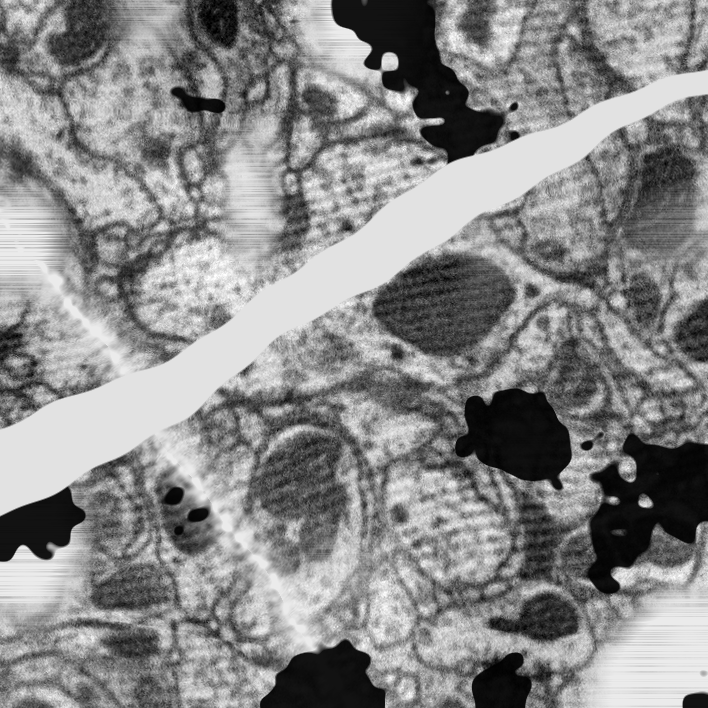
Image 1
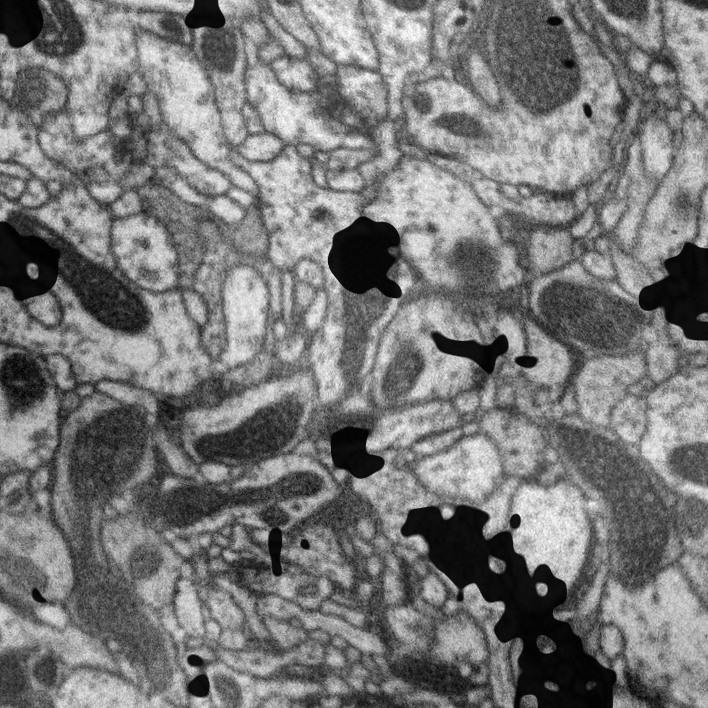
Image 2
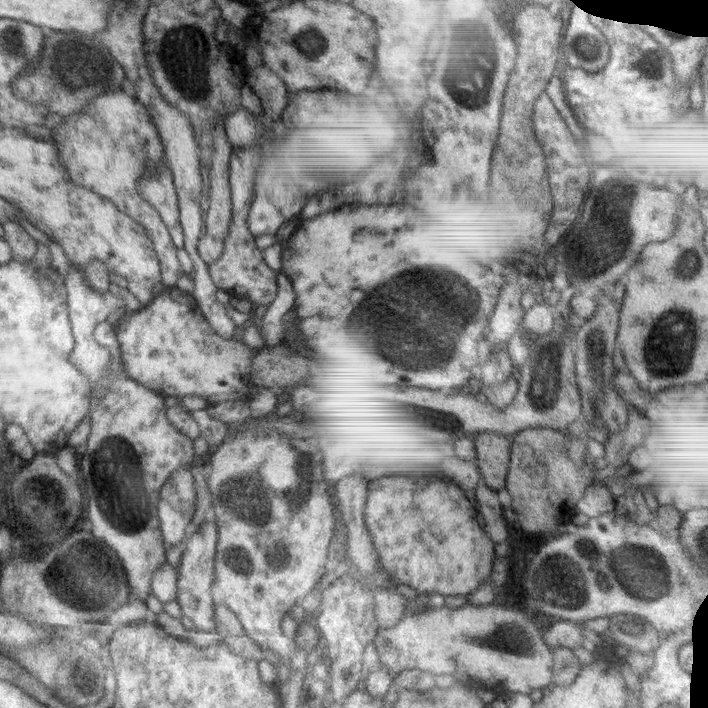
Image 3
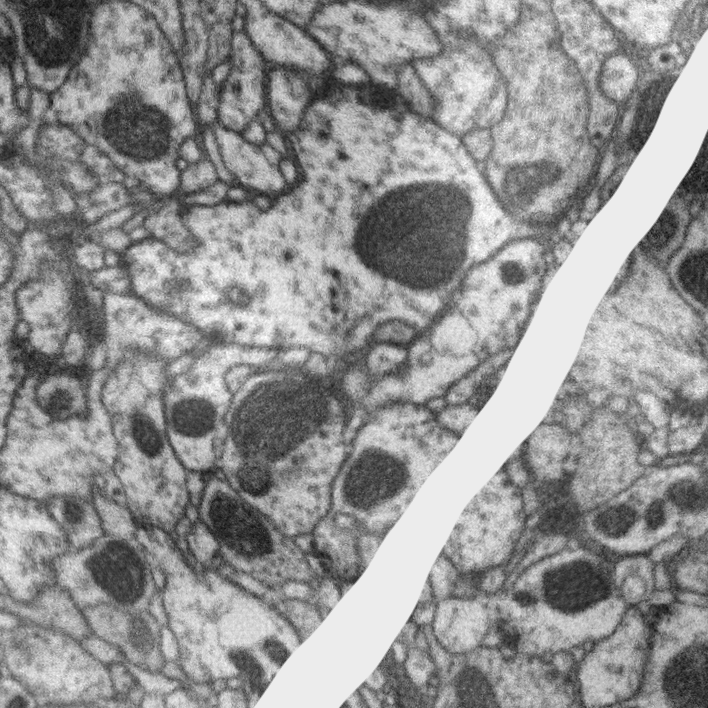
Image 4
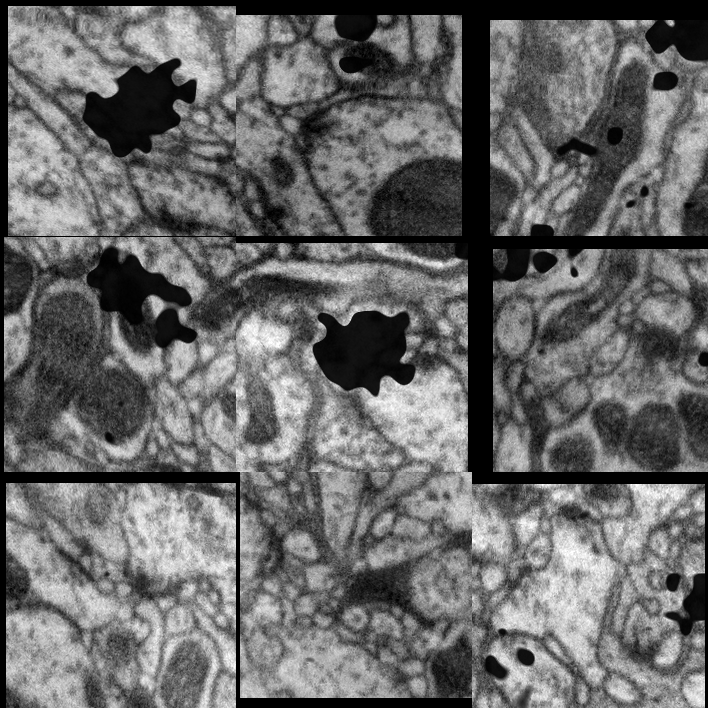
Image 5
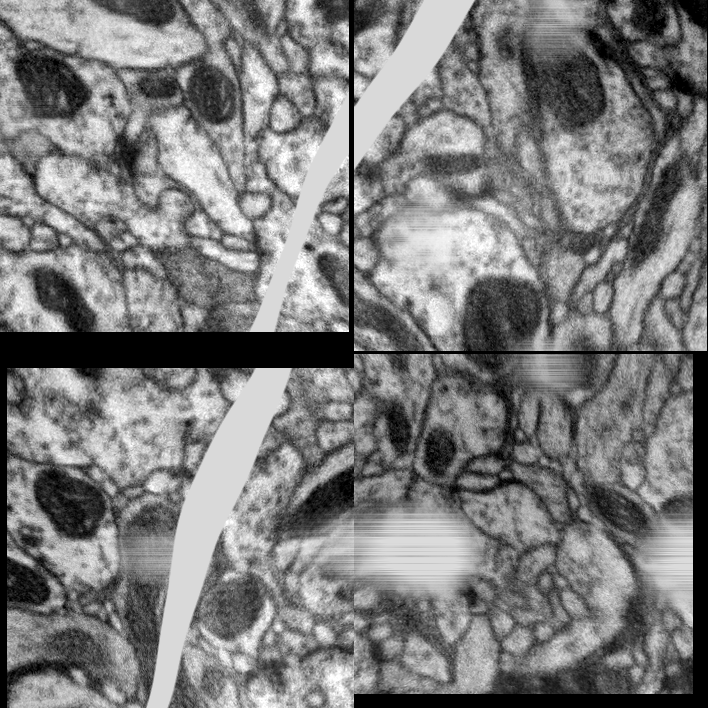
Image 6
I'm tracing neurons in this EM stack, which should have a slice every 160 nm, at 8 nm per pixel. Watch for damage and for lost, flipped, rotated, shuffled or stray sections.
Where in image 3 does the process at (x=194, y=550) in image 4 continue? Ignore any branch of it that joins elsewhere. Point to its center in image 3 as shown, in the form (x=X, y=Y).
(x=196, y=575)

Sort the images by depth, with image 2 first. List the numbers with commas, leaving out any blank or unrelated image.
2, 6, 5, 3, 1, 4

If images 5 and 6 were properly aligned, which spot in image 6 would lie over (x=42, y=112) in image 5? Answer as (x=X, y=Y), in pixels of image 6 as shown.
(x=87, y=255)

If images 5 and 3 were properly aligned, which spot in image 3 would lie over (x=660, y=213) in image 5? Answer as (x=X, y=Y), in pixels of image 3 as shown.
(x=630, y=343)

